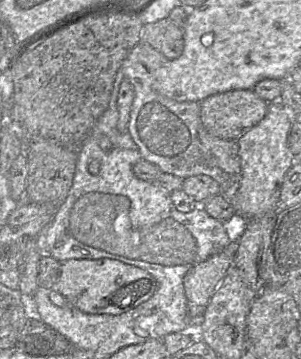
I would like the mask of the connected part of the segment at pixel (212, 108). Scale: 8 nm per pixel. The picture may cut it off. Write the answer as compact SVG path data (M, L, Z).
M236 89L200 101L200 118L212 136L238 140L264 118L268 105L254 90Z

